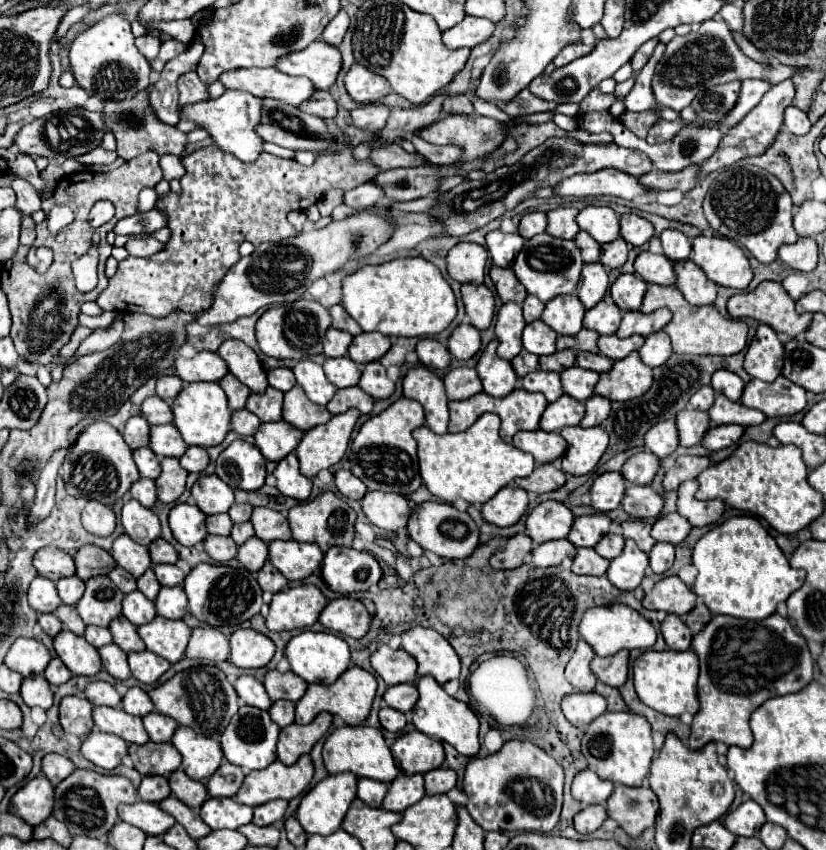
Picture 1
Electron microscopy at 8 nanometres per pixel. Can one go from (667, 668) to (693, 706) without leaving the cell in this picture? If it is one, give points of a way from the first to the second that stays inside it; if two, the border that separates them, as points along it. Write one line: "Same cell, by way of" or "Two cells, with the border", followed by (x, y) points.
Same cell, by way of (687, 685)

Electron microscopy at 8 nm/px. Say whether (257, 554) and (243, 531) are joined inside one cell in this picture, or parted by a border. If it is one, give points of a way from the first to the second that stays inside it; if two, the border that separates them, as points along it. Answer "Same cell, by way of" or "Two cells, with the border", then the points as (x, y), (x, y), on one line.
Two cells, with the border (238, 546), (243, 545), (243, 543), (246, 543), (249, 539), (251, 539), (251, 537), (255, 536)

